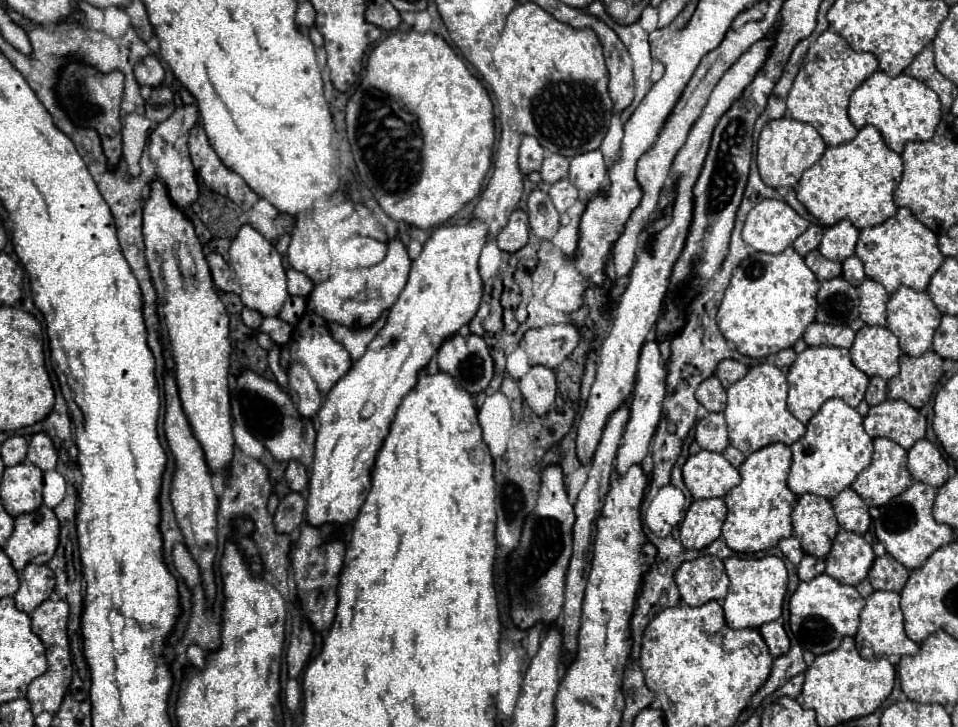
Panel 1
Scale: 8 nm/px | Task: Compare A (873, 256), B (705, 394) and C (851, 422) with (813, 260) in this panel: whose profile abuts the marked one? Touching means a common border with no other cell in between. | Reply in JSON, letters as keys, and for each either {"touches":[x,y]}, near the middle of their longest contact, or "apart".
{"A":"apart","B":"apart","C":"apart"}

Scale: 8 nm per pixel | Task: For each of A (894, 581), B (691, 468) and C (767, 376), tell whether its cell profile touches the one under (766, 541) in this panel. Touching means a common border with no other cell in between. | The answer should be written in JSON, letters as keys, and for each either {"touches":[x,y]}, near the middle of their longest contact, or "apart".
{"A":"apart","B":{"touches":[736,484]},"C":{"touches":[768,444]}}

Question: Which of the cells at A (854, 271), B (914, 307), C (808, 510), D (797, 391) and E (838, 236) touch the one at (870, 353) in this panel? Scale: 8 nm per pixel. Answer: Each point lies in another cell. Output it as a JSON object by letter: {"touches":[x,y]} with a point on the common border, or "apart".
{"A":"apart","B":{"touches":[897,338]},"C":"apart","D":{"touches":[856,366]},"E":"apart"}

